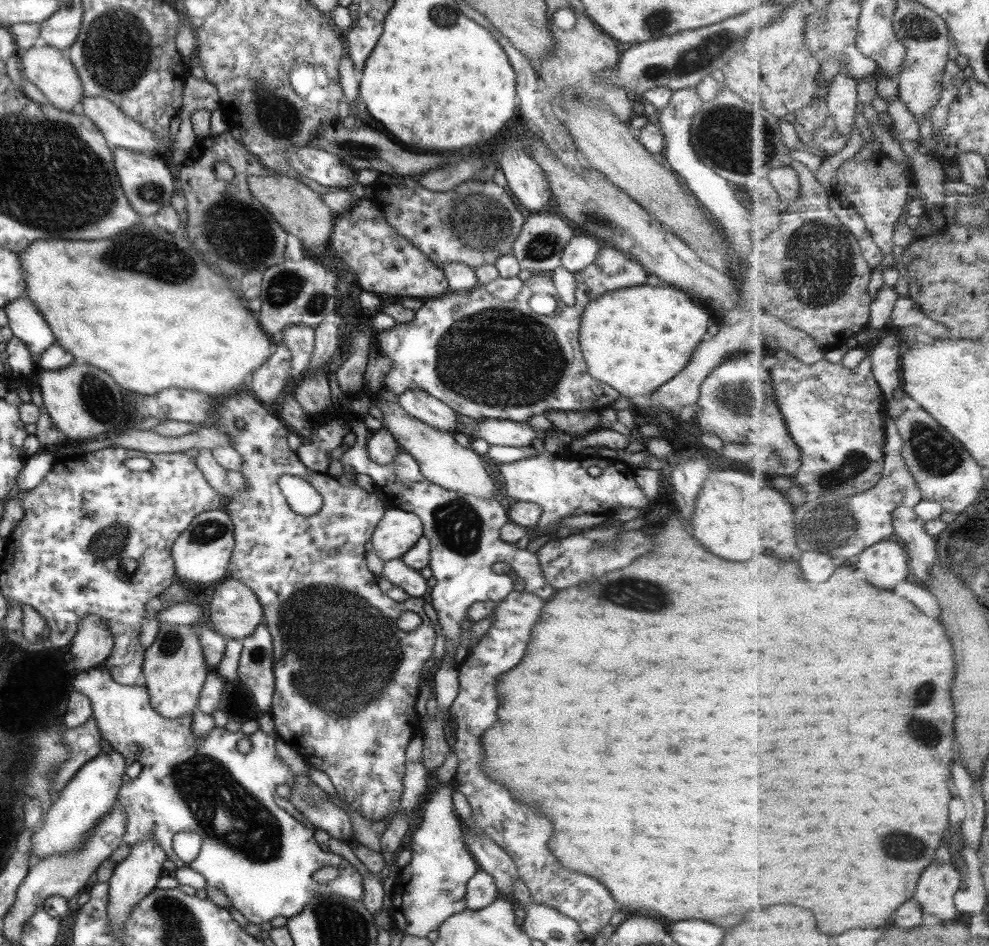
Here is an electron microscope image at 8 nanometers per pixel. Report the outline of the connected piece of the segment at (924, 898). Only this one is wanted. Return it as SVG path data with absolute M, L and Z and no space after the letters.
M935 860L919 880L917 900L925 912L943 920L953 920L960 910L955 906L955 894L961 888L961 874L950 862Z

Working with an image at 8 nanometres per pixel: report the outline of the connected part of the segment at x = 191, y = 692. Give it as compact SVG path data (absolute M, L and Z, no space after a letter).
M159 624L155 640L144 650L142 673L151 708L161 718L173 720L182 716L191 716L209 673L199 647L199 632L194 626Z

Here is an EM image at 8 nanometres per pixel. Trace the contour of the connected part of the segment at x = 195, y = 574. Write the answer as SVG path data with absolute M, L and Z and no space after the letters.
M223 508L203 511L175 538L170 548L175 576L182 582L211 582L216 584L227 577L228 560L234 547L233 524Z

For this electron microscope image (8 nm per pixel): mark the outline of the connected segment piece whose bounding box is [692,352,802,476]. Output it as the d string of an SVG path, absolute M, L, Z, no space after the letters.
M750 352L737 354L733 359L716 366L703 380L697 402L692 406L697 426L711 433L722 442L766 446L769 453L781 456L781 468L767 472L771 476L789 474L793 476L802 465L802 452L792 439L778 401L774 397L772 374L767 353Z

